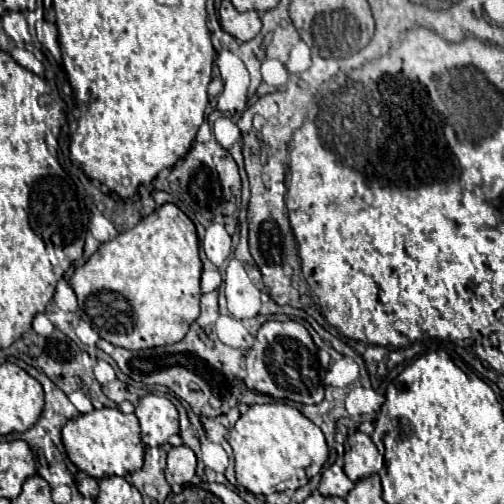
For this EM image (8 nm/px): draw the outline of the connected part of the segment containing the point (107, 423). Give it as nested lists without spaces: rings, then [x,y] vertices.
[[[104,407],[104,409],[94,409],[88,415],[78,415],[76,419],[72,419],[72,421],[68,421],[64,425],[64,429],[62,429],[62,443],[64,443],[68,459],[80,471],[84,471],[86,475],[90,475],[94,479],[104,479],[104,477],[112,477],[112,475],[126,477],[126,475],[138,471],[142,467],[142,463],[144,463],[144,445],[140,441],[140,427],[138,427],[136,415],[134,413],[124,415],[120,409]]]

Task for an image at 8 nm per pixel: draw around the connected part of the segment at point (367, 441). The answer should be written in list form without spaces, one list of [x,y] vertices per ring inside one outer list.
[[[356,431],[352,439],[346,443],[344,453],[344,471],[352,481],[366,479],[378,473],[384,465],[384,457],[378,453],[376,445],[366,433]]]

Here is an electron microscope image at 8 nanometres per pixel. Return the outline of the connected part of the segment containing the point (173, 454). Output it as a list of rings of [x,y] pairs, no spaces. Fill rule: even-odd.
[[[180,445],[180,447],[172,447],[168,451],[168,465],[164,469],[166,473],[166,481],[170,485],[178,483],[178,485],[188,485],[196,473],[196,455],[192,449]]]

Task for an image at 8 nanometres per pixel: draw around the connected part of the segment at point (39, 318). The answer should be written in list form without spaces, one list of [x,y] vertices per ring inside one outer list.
[[[36,315],[36,317],[34,317],[34,321],[32,321],[32,329],[34,329],[38,335],[48,337],[48,335],[52,335],[54,325],[50,323],[50,319],[48,319],[46,315]]]

